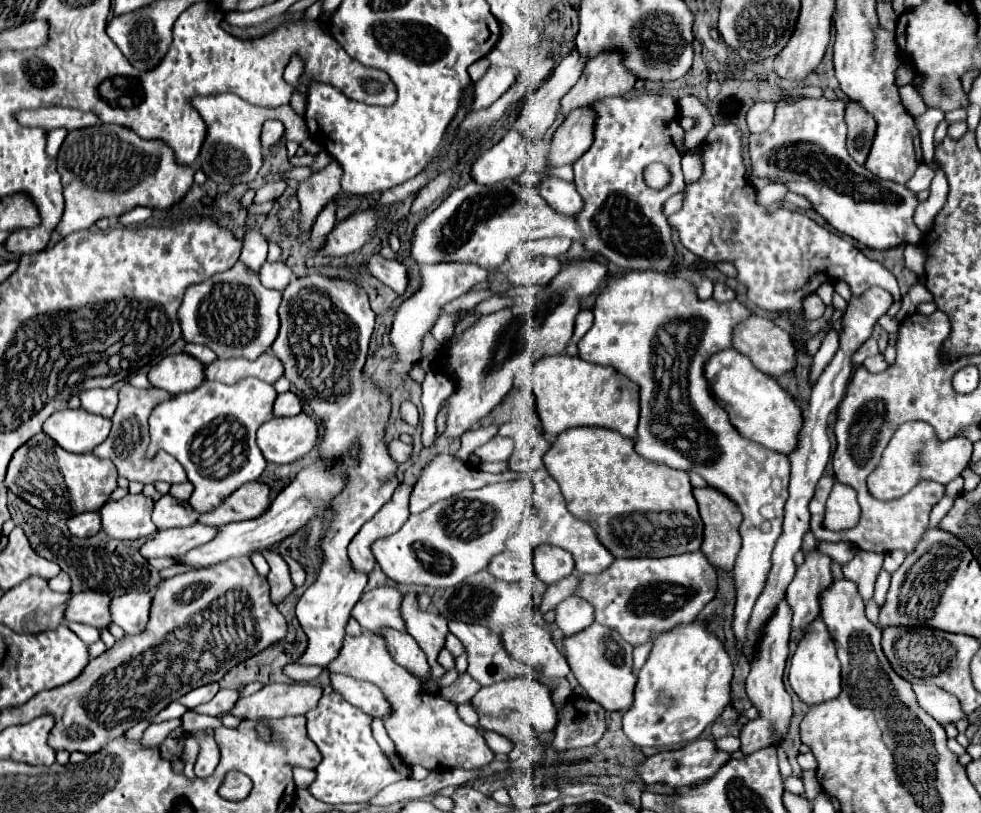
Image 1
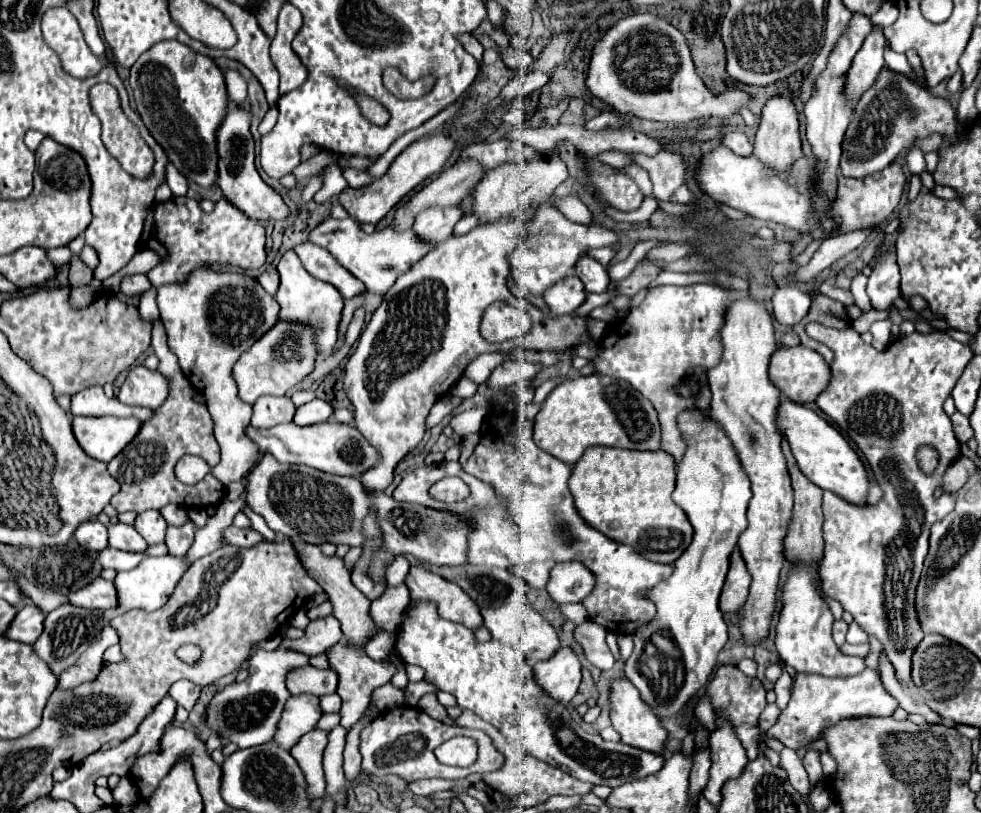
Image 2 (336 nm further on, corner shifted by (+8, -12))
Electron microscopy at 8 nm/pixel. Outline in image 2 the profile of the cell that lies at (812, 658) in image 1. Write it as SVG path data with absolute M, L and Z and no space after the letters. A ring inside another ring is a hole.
M792 567L790 577L784 583L784 607L780 611L780 621L776 625L776 651L780 659L804 675L824 675L824 677L852 677L866 669L864 657L844 655L832 641L834 617L826 601L816 591L816 573L812 567Z

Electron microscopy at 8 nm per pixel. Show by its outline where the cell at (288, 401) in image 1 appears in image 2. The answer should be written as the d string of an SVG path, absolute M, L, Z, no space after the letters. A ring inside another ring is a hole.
M312 399L310 403L302 405L296 409L294 415L294 423L296 425L314 425L314 423L322 423L332 415L332 405L322 401L322 399Z

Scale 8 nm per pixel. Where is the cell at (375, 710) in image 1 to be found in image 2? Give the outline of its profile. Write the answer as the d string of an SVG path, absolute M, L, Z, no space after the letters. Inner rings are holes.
M300 667L288 673L288 691L292 695L312 693L312 695L328 695L336 693L338 675L332 669L316 669L316 667Z

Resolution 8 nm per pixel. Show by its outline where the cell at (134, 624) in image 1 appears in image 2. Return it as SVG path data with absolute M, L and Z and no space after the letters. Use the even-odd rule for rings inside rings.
M102 577L94 579L88 587L70 593L70 603L84 609L100 609L106 611L108 607L116 607L116 585Z

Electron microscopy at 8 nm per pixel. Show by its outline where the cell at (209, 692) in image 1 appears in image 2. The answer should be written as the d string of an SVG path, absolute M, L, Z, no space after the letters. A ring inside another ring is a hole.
M182 679L182 681L176 681L172 687L170 687L170 693L168 693L178 705L182 705L186 711L190 711L194 705L196 705L196 701L198 701L198 697L200 697L200 687L198 685L194 685L194 683L190 683L190 681L186 681L186 679Z

